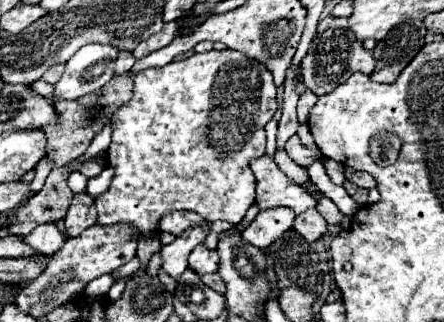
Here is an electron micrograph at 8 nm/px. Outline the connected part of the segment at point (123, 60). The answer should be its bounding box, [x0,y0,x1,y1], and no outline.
[115,52,135,74]

